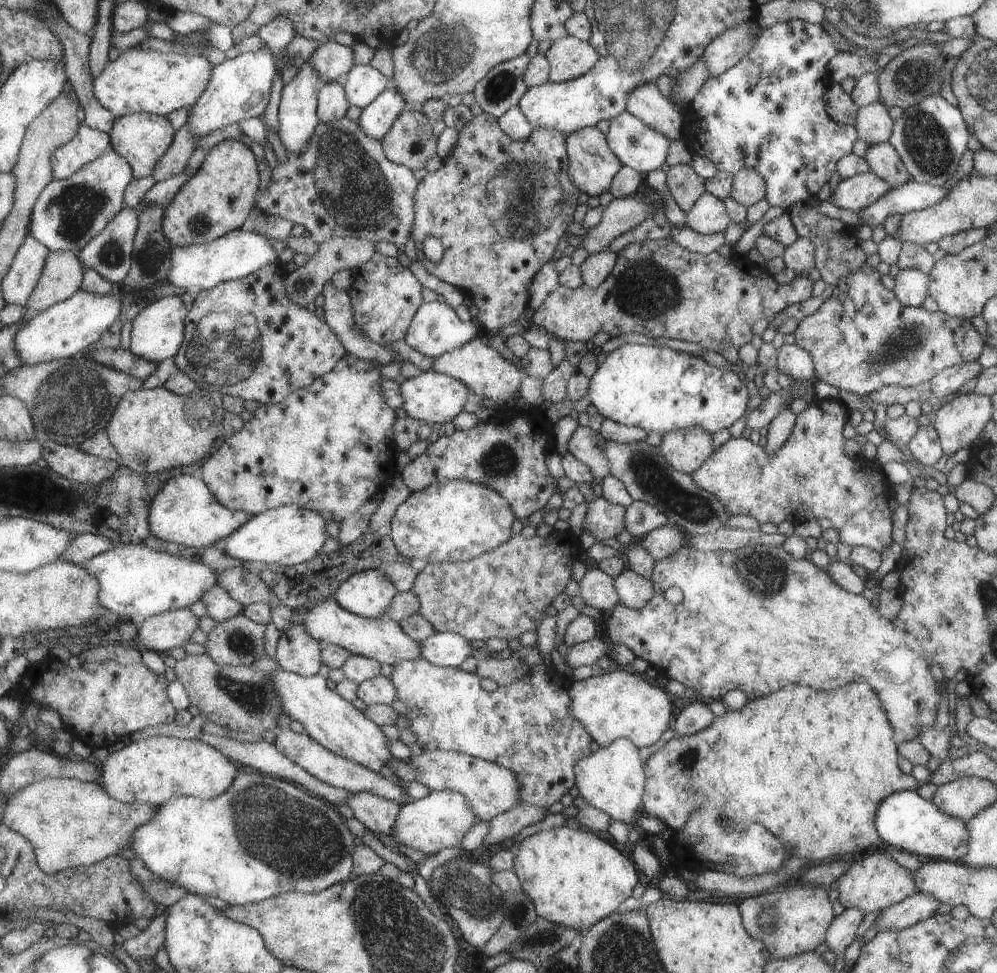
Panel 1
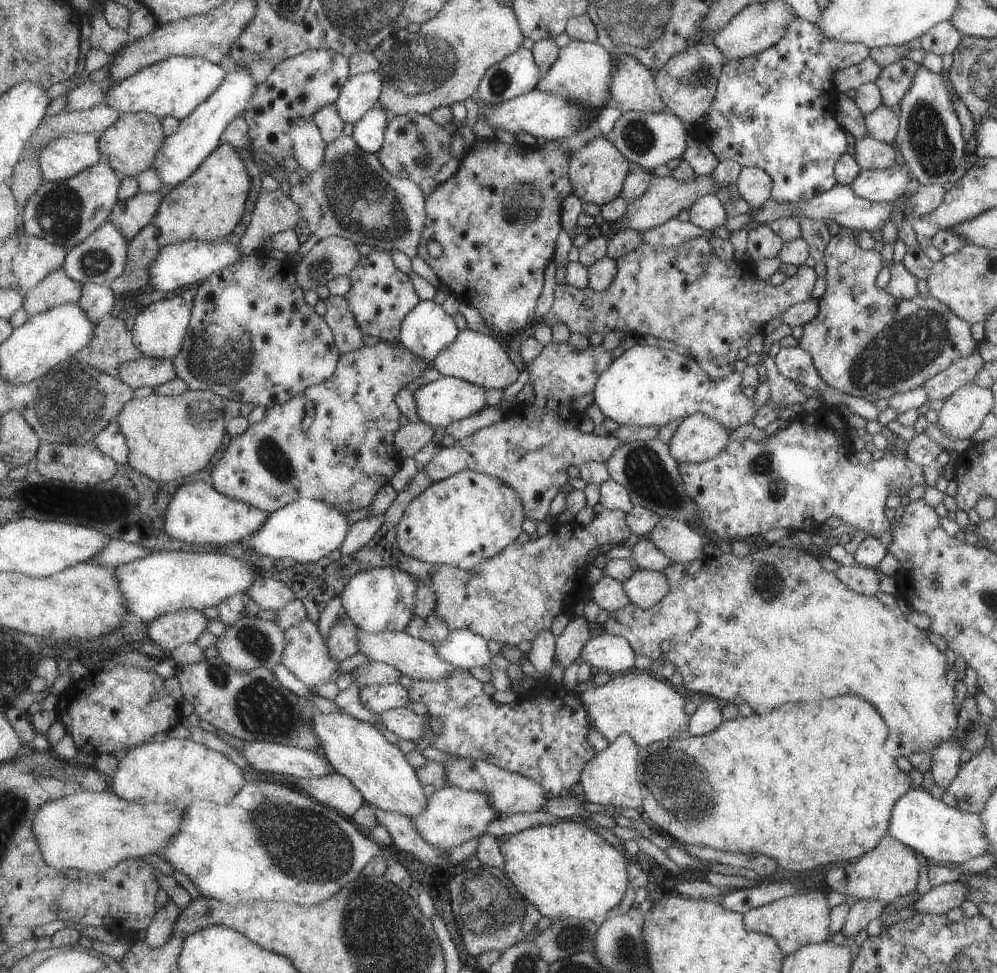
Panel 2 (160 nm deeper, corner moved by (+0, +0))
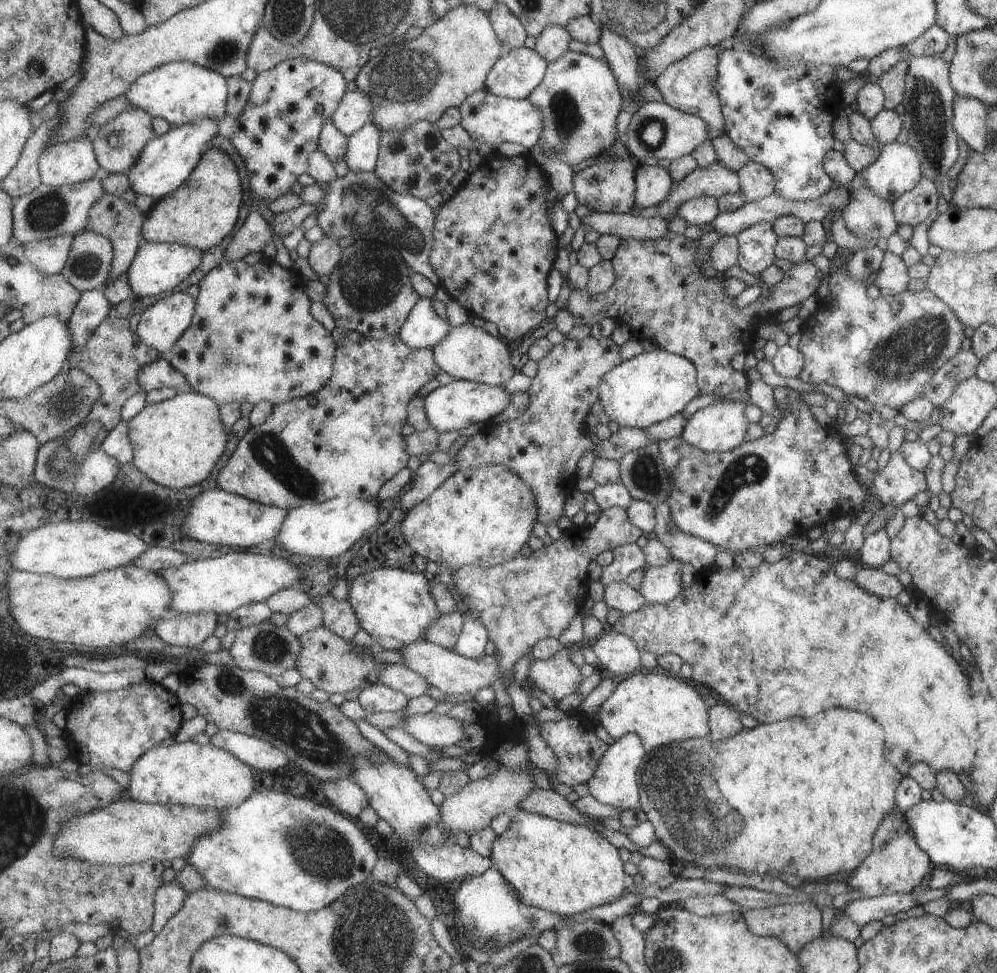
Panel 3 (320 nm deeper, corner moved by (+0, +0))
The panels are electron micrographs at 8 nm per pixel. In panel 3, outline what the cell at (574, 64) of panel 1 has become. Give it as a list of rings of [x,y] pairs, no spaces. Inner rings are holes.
[[[567,51],[561,58],[549,63],[543,82],[528,96],[545,114],[544,129],[538,145],[549,158],[559,159],[573,167],[583,160],[603,154],[603,150],[615,142],[615,118],[621,108],[621,96],[617,92],[617,82],[613,80],[613,75],[603,60],[581,52]]]

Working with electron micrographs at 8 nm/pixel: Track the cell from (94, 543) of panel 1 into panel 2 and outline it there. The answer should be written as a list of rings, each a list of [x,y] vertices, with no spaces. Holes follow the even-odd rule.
[[[113,540],[103,551],[95,555],[91,562],[110,569],[118,569],[121,565],[147,558],[151,554],[151,550],[143,548],[141,544],[127,544],[127,542]]]

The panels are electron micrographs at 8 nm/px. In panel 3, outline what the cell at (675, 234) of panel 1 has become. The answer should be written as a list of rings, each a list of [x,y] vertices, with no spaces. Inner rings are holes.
[[[590,211],[582,218],[584,230],[595,230],[600,235],[609,235],[618,239],[656,239],[669,231],[668,220],[655,216],[644,218],[631,214],[600,213]]]

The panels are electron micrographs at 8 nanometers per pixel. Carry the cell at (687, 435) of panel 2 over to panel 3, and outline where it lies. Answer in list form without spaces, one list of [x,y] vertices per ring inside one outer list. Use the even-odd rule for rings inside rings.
[[[721,399],[713,404],[697,409],[688,418],[680,436],[681,441],[685,441],[692,447],[697,447],[702,451],[710,453],[722,453],[730,451],[736,446],[741,445],[743,434],[747,430],[749,420],[746,418],[745,410],[748,402],[742,400],[730,401],[729,399]]]

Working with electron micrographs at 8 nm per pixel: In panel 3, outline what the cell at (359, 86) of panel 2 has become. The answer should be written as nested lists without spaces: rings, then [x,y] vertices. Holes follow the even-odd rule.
[[[355,88],[343,97],[332,121],[349,138],[367,123],[374,122],[374,104],[372,98],[361,89]]]

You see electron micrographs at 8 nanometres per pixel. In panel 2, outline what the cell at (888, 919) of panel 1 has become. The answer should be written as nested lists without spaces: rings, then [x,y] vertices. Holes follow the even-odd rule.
[[[959,881],[946,882],[934,887],[913,902],[915,913],[940,915],[966,900],[968,888]]]

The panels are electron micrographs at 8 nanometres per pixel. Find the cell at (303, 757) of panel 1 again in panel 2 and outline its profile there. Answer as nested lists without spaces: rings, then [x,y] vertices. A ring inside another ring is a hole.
[[[267,741],[246,742],[240,750],[249,761],[251,767],[263,772],[297,777],[298,779],[312,779],[333,773],[334,768],[325,756],[317,751],[270,743]]]

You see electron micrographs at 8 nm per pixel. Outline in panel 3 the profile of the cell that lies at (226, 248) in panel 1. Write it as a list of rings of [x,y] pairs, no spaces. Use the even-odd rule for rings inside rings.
[[[143,241],[138,254],[128,270],[130,285],[134,296],[152,297],[177,288],[186,278],[202,264],[201,249],[182,245],[181,243],[152,243]]]

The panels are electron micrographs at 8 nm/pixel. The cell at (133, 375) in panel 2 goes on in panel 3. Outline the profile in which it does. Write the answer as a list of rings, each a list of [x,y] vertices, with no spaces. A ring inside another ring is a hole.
[[[161,358],[143,367],[138,381],[146,392],[169,387],[180,390],[175,398],[148,404],[129,421],[130,437],[134,446],[134,465],[152,481],[169,488],[187,488],[201,484],[213,472],[227,446],[230,430],[222,419],[220,405],[215,399],[191,388],[189,379],[169,361]]]

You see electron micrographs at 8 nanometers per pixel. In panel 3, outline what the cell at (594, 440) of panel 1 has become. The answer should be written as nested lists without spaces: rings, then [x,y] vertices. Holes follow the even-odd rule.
[[[589,335],[580,341],[569,338],[555,345],[553,350],[538,362],[539,369],[530,386],[530,403],[525,413],[514,420],[489,427],[487,432],[475,433],[470,437],[467,444],[458,451],[456,458],[461,470],[485,465],[503,465],[515,471],[535,491],[538,500],[538,522],[543,525],[554,523],[556,526],[567,524],[563,517],[563,508],[577,479],[577,462],[585,452],[591,451],[596,457],[618,461],[629,451],[637,450],[653,441],[644,433],[644,429],[629,427],[622,427],[611,433],[608,439],[599,440],[598,445],[589,438],[589,432],[584,424],[593,404],[600,400],[603,375],[621,361],[619,347],[610,337],[597,340]]]

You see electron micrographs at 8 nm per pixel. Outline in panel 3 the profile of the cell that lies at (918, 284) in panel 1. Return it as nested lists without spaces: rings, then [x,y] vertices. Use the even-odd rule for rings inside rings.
[[[886,250],[873,282],[880,294],[896,295],[905,291],[909,279],[905,263],[900,257]]]

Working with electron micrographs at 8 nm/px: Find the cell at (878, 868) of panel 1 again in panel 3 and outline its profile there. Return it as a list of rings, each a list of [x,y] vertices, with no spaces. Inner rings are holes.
[[[894,808],[882,818],[873,836],[873,848],[862,864],[847,879],[847,885],[866,897],[878,897],[893,893],[911,893],[919,888],[921,878],[929,872],[929,855],[914,839],[903,812]]]

